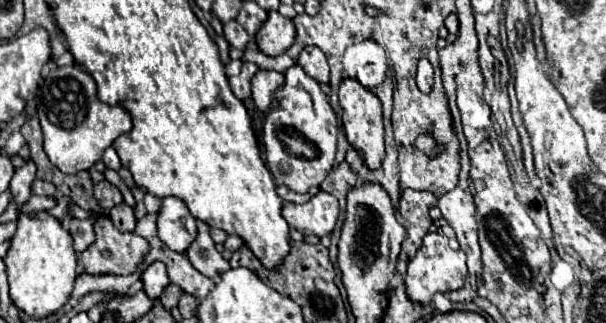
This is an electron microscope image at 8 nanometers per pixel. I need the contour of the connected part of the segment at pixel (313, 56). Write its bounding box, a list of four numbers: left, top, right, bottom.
[298,45,330,83]

